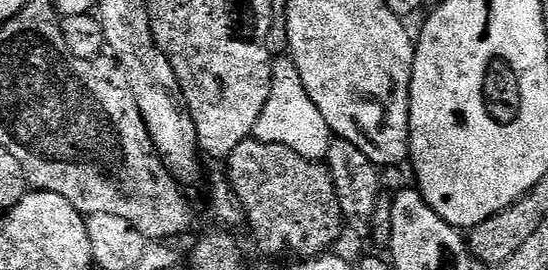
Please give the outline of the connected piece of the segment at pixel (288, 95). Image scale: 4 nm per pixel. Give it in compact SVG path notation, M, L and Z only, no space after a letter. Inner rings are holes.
M290 56L272 60L271 74L273 87L269 87L269 103L265 103L265 111L261 111L261 119L257 119L254 140L265 143L281 143L281 147L289 147L289 151L297 151L310 161L322 162L333 140L329 123L325 123L325 115L317 111L317 103L309 99L309 91L305 91L305 83L301 83L301 71L297 71Z

